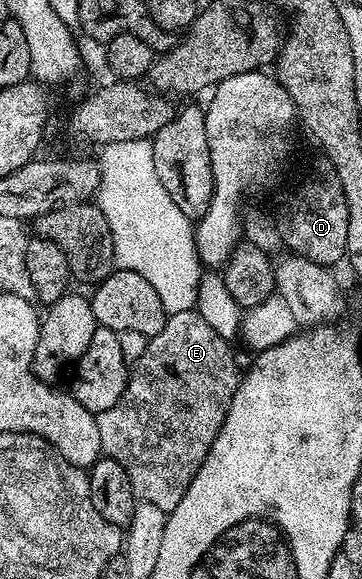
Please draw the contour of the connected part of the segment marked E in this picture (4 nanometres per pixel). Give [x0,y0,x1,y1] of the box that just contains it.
[96,310,242,473]

